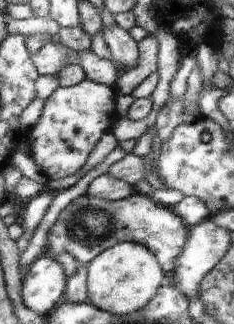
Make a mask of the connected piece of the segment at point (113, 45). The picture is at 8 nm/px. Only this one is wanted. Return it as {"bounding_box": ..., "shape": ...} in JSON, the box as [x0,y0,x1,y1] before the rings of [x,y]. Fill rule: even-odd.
{"bounding_box":[103,24,138,72],"shape":[[[117,24],[112,28],[103,28],[103,32],[111,60],[121,71],[130,72],[138,62],[138,42]]]}

